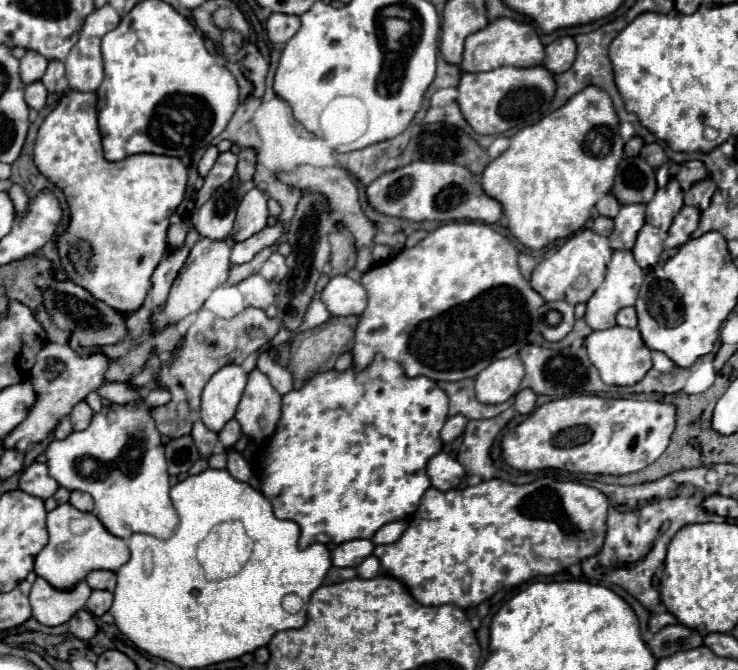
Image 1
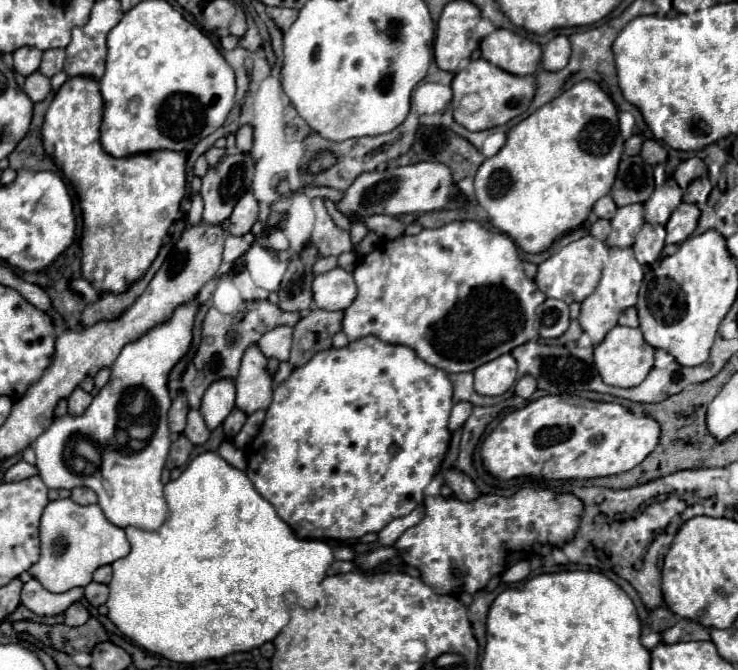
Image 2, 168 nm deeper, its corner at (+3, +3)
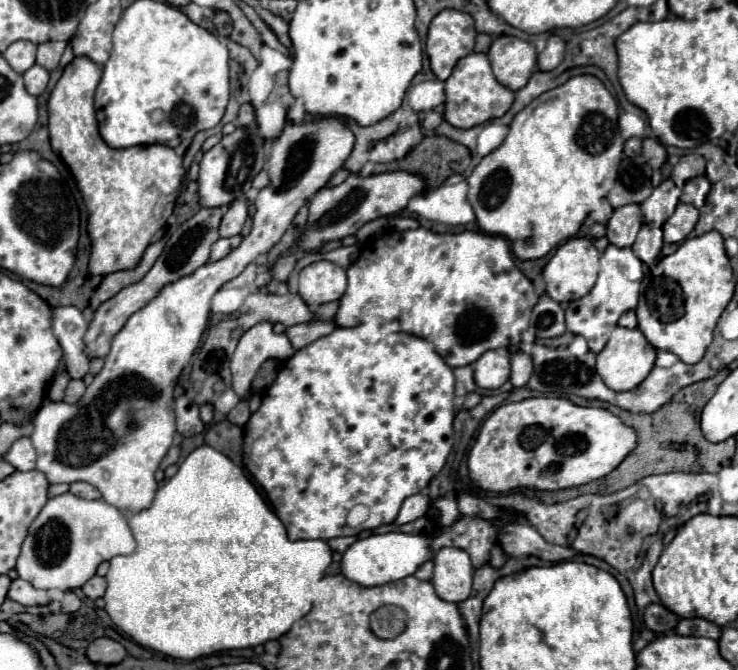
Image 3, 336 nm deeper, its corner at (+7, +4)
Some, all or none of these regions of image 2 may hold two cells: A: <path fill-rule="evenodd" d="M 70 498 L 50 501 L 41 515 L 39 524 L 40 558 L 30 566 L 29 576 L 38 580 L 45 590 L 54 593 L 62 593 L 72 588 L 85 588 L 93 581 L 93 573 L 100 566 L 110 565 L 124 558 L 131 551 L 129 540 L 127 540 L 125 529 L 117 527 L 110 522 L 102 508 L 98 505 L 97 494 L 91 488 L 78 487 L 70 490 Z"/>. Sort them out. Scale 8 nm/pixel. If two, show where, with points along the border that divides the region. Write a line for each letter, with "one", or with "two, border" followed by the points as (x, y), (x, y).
A: two, border (70, 496), (77, 503), (97, 503)

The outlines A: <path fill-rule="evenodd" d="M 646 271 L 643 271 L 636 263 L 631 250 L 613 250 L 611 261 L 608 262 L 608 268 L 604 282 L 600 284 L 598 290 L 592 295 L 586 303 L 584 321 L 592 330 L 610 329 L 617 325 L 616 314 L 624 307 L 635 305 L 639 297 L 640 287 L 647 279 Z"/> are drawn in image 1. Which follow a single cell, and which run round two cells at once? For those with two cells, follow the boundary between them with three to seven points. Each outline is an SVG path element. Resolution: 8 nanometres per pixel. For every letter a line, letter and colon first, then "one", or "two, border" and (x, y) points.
A: one

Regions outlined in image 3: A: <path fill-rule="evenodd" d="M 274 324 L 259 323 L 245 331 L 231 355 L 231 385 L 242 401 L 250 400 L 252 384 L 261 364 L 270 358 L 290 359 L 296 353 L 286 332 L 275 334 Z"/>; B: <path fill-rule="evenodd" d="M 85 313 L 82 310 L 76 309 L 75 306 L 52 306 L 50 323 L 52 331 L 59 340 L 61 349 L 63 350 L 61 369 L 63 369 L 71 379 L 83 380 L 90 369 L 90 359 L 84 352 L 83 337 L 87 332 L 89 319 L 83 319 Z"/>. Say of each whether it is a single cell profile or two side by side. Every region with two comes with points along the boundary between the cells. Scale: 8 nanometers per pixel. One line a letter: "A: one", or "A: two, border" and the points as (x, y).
A: one
B: one

